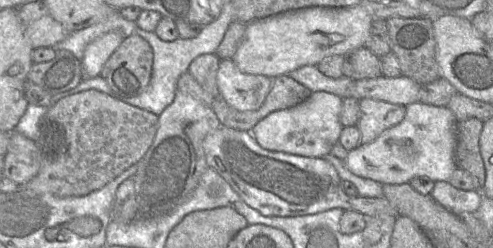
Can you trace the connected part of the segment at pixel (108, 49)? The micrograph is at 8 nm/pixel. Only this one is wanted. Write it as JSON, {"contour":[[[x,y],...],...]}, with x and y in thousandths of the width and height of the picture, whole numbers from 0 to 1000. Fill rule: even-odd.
{"contour":[[[227,125],[209,137],[178,177],[164,242],[170,310],[191,315],[201,306],[209,266],[252,153],[243,129]]]}

